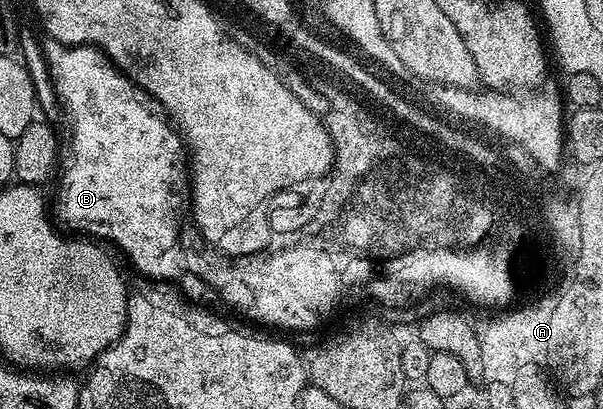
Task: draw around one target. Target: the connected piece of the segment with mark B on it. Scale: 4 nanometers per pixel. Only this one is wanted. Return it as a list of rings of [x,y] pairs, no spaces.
[[[52,37],[45,39],[41,53],[44,55],[50,78],[56,93],[66,99],[75,130],[75,160],[67,171],[61,171],[62,183],[58,186],[58,214],[74,230],[94,230],[93,237],[107,238],[123,250],[125,257],[136,258],[133,269],[147,274],[150,280],[174,278],[182,274],[183,256],[174,232],[146,232],[136,226],[136,200],[142,200],[142,210],[160,210],[166,202],[166,192],[148,192],[154,186],[152,178],[158,178],[160,168],[166,166],[166,154],[172,154],[176,146],[171,119],[153,96],[141,90],[132,79],[126,77],[101,50],[93,46],[67,46]]]

